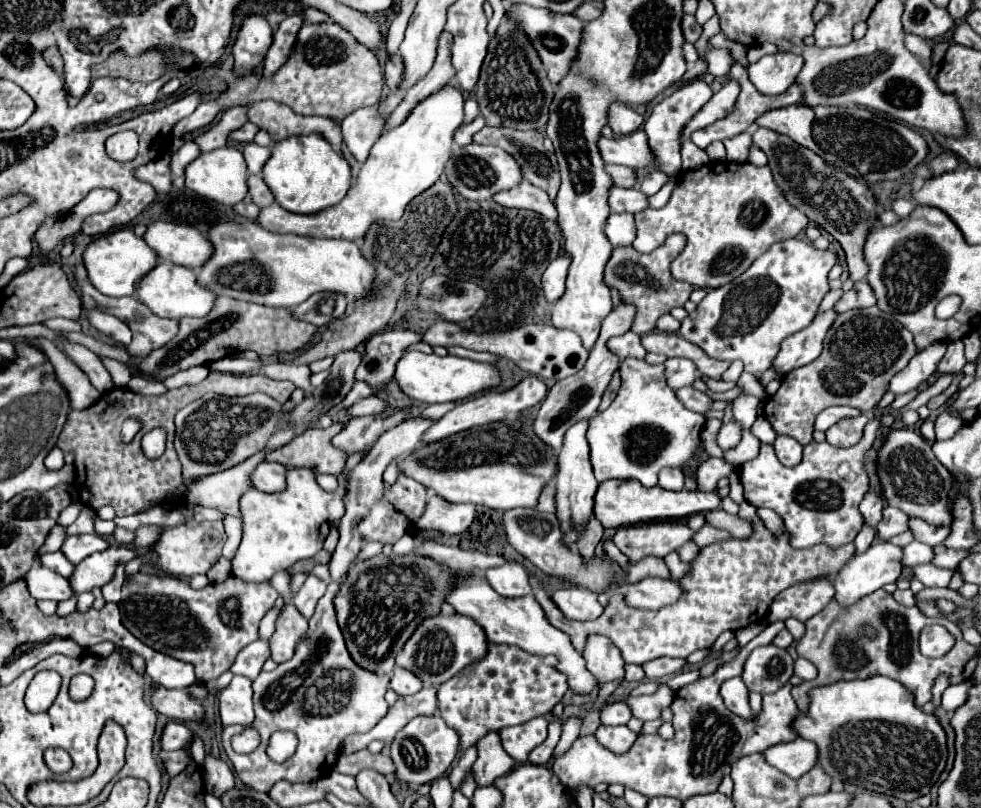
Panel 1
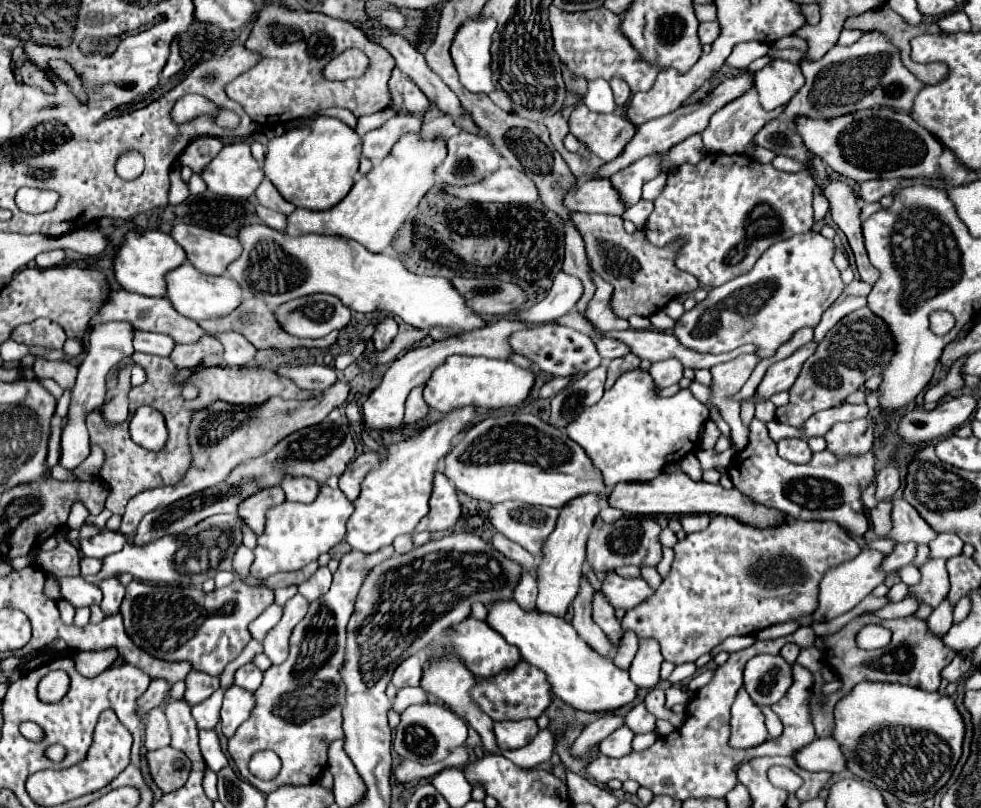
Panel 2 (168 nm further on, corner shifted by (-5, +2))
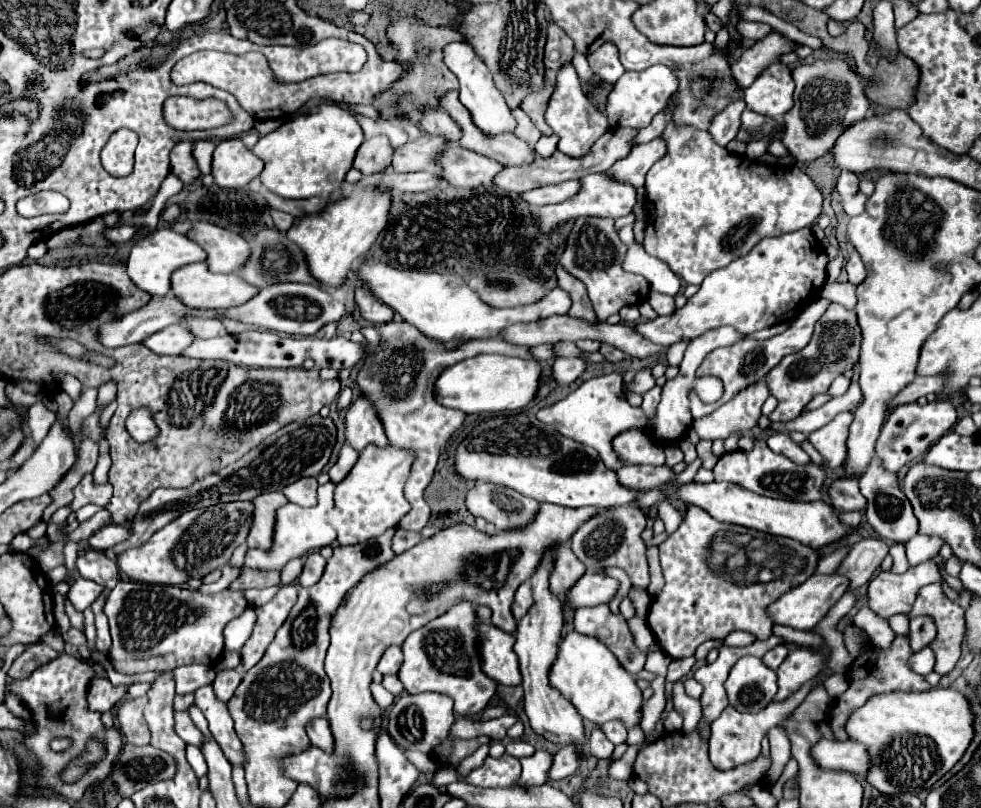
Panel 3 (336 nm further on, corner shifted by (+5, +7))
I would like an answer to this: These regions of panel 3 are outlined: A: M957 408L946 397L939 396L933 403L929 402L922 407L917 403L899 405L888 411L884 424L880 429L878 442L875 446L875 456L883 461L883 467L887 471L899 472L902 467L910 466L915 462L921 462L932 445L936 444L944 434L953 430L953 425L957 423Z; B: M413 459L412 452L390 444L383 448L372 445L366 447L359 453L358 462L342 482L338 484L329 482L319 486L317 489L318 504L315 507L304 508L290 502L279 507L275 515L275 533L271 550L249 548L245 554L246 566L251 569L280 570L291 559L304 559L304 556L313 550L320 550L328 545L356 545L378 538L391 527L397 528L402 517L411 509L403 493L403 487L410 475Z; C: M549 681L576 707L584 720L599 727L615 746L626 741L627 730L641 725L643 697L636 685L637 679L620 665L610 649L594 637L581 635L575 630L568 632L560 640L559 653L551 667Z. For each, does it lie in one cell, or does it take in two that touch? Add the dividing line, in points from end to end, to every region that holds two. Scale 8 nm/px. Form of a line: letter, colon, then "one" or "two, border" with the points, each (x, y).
A: one
B: two, border (335, 484), (332, 494), (333, 504), (328, 511), (326, 520), (336, 532), (336, 544)
C: two, border (598, 726), (606, 721), (619, 720), (626, 730)

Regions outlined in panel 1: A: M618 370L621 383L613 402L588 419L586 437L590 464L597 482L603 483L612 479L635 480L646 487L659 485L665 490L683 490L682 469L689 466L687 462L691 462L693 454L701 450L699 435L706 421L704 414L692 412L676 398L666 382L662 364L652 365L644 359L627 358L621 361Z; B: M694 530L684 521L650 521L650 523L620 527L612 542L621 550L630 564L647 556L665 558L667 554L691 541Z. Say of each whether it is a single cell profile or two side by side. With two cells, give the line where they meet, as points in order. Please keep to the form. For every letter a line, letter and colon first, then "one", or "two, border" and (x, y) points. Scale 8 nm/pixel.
A: two, border (681, 469), (675, 466), (663, 467), (657, 473), (658, 484)
B: one

